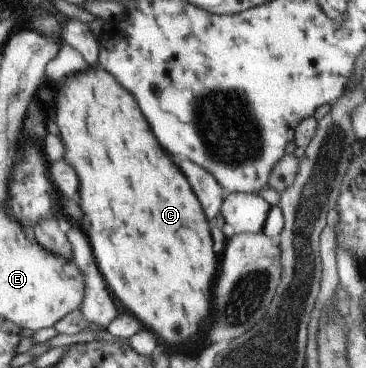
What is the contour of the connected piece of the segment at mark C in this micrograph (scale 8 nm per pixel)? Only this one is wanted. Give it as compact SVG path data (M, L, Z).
M100 67L98 69L90 69L88 73L80 73L80 75L72 77L72 79L66 79L62 89L58 91L56 125L58 125L62 141L66 145L66 155L64 157L76 169L76 173L80 177L80 189L82 189L82 199L84 199L80 207L82 207L82 211L86 213L86 217L90 221L88 241L90 241L96 265L98 265L98 269L100 269L100 273L104 277L107 288L142 323L142 327L152 331L158 337L160 343L172 344L194 339L200 333L200 327L208 321L210 313L212 313L210 301L212 301L212 287L214 287L214 281L216 281L216 275L218 275L218 259L216 259L216 253L214 253L214 247L212 247L214 243L212 243L212 237L210 237L210 225L208 225L208 221L204 217L204 211L202 211L198 199L194 197L186 177L178 171L178 167L164 155L164 151L156 143L156 137L152 135L146 119L142 117L134 97L128 91L124 91L116 83L116 79L112 75L108 75L108 71L104 71Z

